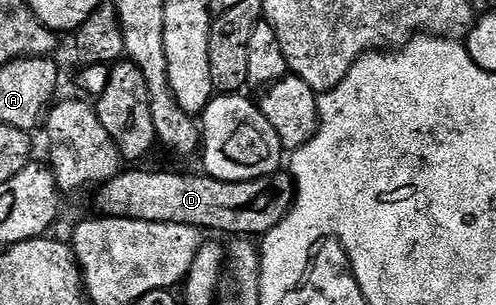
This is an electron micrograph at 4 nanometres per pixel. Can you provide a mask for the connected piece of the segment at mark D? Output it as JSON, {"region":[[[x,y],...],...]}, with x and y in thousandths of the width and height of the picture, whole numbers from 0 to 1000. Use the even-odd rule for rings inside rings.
{"region":[[[244,557],[240,574],[200,603],[192,630],[200,702],[222,718],[383,738],[413,761],[446,757],[452,777],[530,777],[589,679],[593,603],[579,557],[478,600],[425,587],[417,567],[401,570]]]}

